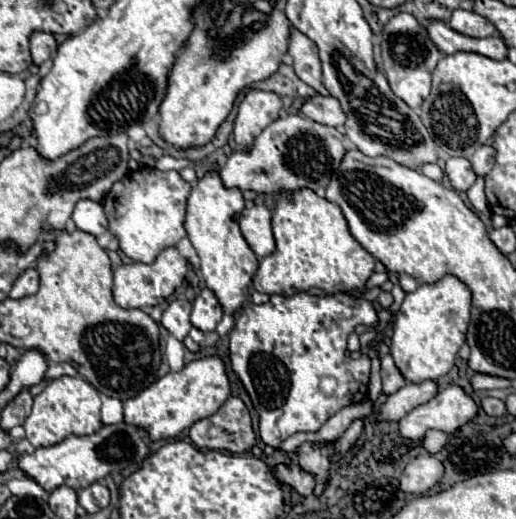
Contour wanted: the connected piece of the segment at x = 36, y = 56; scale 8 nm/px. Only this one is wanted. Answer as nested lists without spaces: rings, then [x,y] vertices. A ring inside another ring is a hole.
[[[33,32],[29,42],[31,42],[31,56],[37,66],[41,66],[43,62],[47,62],[49,58],[55,56],[57,42],[51,32]]]

